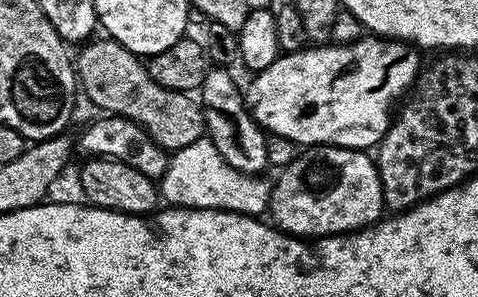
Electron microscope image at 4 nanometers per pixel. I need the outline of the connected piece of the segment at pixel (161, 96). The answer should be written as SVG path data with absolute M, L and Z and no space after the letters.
M96 36L79 47L80 55L74 58L79 89L105 115L117 114L138 123L163 150L175 152L205 137L204 111L191 93L162 88L148 74L148 67L137 55L131 54L121 42L107 36Z

